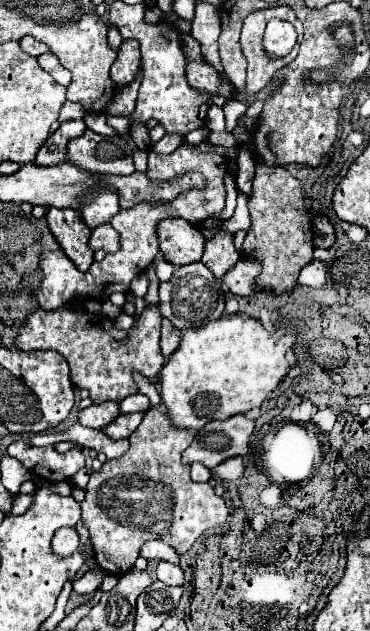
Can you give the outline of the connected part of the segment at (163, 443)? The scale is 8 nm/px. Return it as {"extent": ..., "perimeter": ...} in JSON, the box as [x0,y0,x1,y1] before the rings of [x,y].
{"extent":[80,407,228,577],"perimeter":[[[150,407],[144,413],[144,419],[138,425],[138,429],[128,437],[130,441],[128,451],[118,459],[106,461],[100,471],[92,473],[86,487],[86,497],[80,505],[82,521],[90,531],[94,559],[100,565],[100,569],[118,577],[122,573],[128,573],[140,555],[140,547],[148,539],[160,539],[174,547],[178,553],[186,553],[204,531],[226,523],[228,509],[224,499],[214,493],[210,483],[194,483],[190,479],[190,467],[182,465],[180,461],[182,451],[186,449],[186,445],[192,443],[194,435],[196,431],[192,429],[170,427],[168,417],[160,409]]]}

